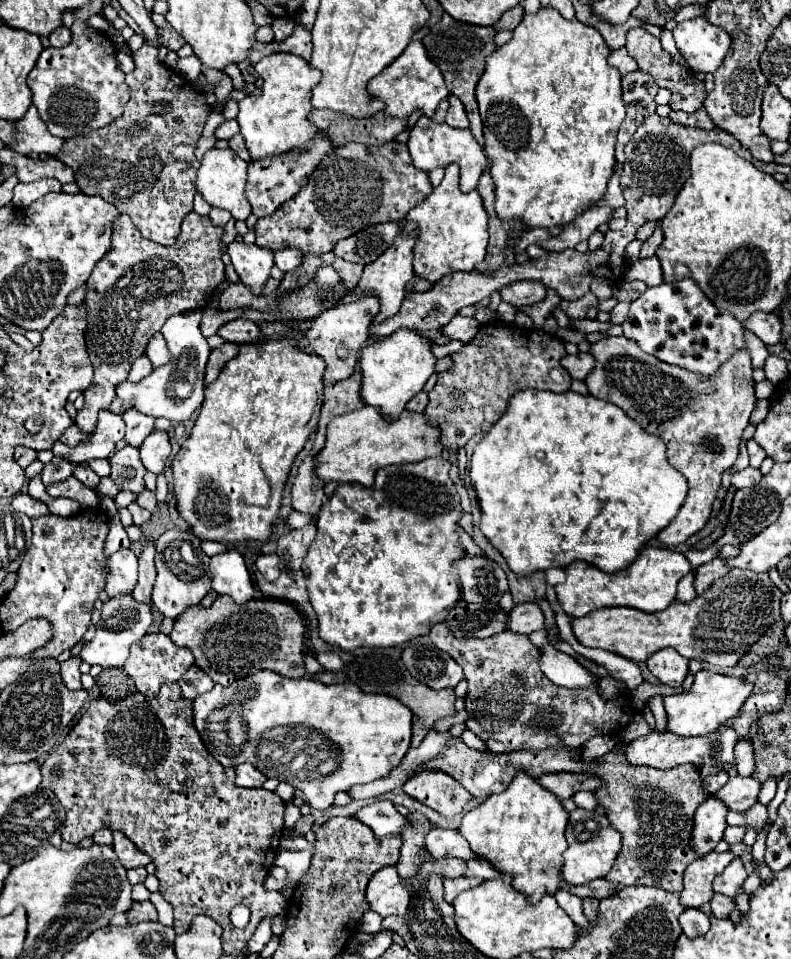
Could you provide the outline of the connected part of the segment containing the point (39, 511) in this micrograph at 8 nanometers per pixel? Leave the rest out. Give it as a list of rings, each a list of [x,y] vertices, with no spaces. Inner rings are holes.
[[[25,493],[15,495],[15,499],[13,499],[11,505],[13,505],[13,509],[17,509],[17,511],[29,515],[31,519],[37,519],[37,517],[41,517],[41,515],[51,515],[47,503],[37,501],[37,499],[33,499],[33,497],[25,495]]]

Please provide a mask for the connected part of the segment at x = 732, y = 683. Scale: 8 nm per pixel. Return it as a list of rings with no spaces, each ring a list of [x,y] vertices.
[[[703,669],[695,675],[695,683],[689,691],[665,697],[665,711],[669,715],[667,729],[677,735],[685,735],[685,737],[707,735],[707,733],[715,731],[717,727],[721,727],[727,719],[737,715],[737,711],[741,709],[741,703],[745,703],[747,695],[749,695],[749,691],[753,691],[753,685],[747,683],[745,679]]]

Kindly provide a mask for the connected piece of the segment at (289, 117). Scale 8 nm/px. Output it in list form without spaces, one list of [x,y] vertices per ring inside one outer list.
[[[273,53],[269,57],[263,57],[259,63],[255,63],[255,71],[263,79],[261,95],[245,97],[243,101],[239,101],[239,115],[237,115],[237,123],[241,127],[241,135],[245,137],[245,145],[251,153],[251,159],[263,159],[263,157],[279,155],[279,153],[285,153],[291,149],[303,149],[307,145],[307,141],[317,133],[317,127],[313,127],[313,123],[309,123],[307,115],[313,109],[309,95],[311,95],[313,87],[319,83],[321,71],[313,69],[309,61],[305,61],[303,57],[297,57],[293,53]]]

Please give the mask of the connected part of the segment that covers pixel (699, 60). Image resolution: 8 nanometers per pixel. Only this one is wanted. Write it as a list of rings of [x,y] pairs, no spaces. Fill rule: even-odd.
[[[705,17],[677,23],[673,37],[691,71],[713,73],[731,47],[731,37],[723,35],[723,31],[711,25]]]

